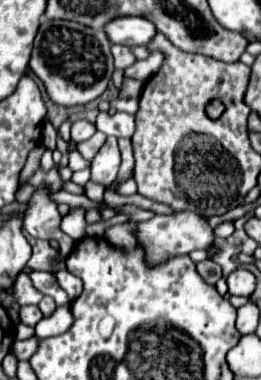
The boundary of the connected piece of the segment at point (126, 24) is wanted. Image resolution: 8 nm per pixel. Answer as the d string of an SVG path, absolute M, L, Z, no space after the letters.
M119 17L117 21L105 25L105 31L109 33L109 39L113 43L127 45L127 47L147 45L159 33L151 21L141 17Z

